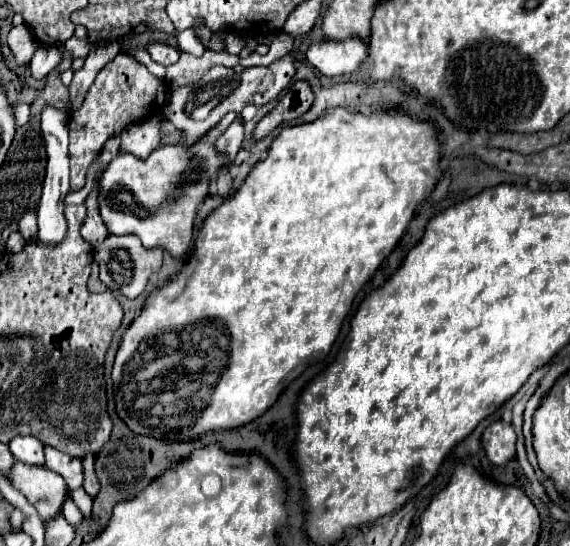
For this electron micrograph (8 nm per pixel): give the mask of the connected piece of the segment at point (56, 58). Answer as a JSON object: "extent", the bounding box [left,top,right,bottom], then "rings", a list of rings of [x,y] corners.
{"extent":[29,44,63,78],"rings":[[[39,44],[31,62],[29,62],[29,68],[31,68],[31,74],[35,78],[45,78],[51,70],[55,70],[63,60],[63,48],[61,46],[45,46],[45,44]]]}

